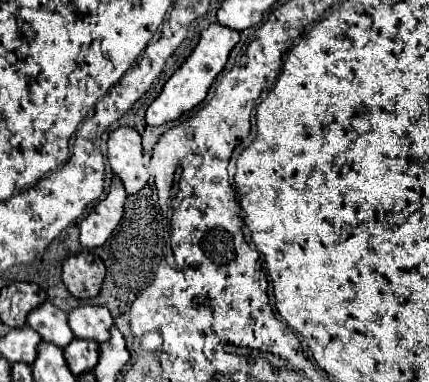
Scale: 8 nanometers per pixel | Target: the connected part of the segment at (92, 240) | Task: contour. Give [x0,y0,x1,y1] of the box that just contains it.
[79,178,127,248]

